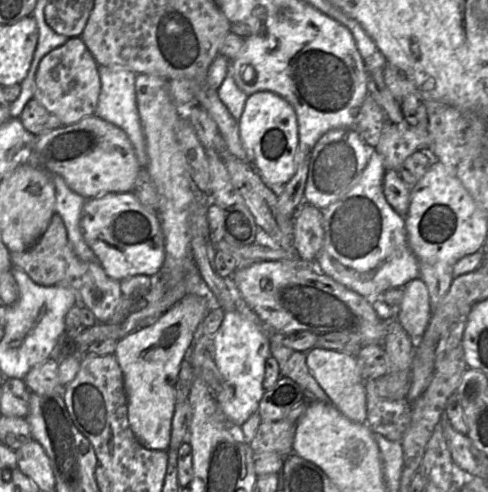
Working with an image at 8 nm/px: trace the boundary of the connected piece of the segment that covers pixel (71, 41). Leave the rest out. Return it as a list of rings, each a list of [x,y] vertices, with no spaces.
[[[81,37],[69,38],[66,43],[47,53],[39,62],[33,98],[58,117],[63,126],[93,115],[100,91],[98,64]]]

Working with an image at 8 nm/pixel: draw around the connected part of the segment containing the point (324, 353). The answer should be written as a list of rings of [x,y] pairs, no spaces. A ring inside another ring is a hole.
[[[314,347],[306,353],[306,363],[312,375],[329,396],[332,404],[349,420],[366,423],[365,381],[361,376],[356,358],[341,351]]]

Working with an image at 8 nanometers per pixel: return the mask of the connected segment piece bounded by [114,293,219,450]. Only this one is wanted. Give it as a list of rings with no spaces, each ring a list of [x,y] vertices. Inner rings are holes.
[[[212,293],[209,297],[186,295],[179,303],[165,312],[151,326],[137,329],[117,342],[114,355],[123,373],[127,397],[129,425],[138,442],[151,450],[167,450],[171,439],[172,419],[176,406],[175,385],[180,366],[193,346],[194,333],[209,311],[219,306]]]

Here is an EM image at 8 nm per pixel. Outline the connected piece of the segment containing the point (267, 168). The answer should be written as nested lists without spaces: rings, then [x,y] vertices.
[[[260,91],[248,96],[239,120],[239,134],[248,161],[275,193],[294,175],[298,149],[298,124],[293,107],[281,96]]]

